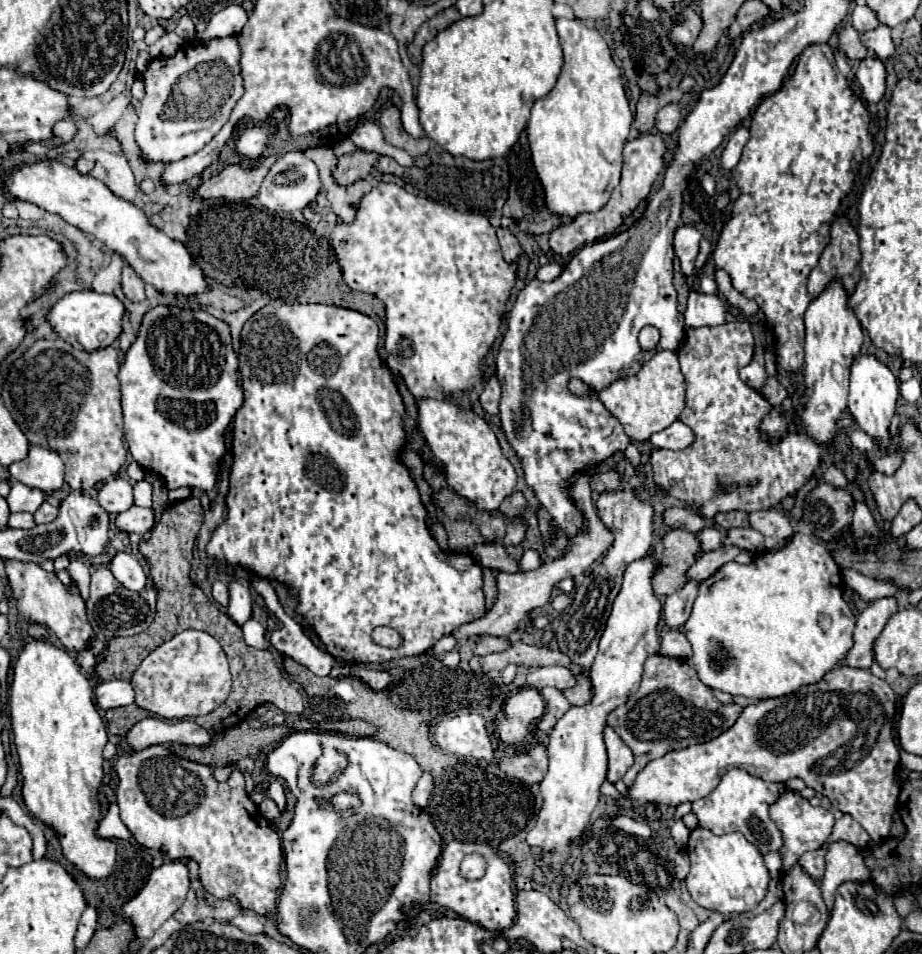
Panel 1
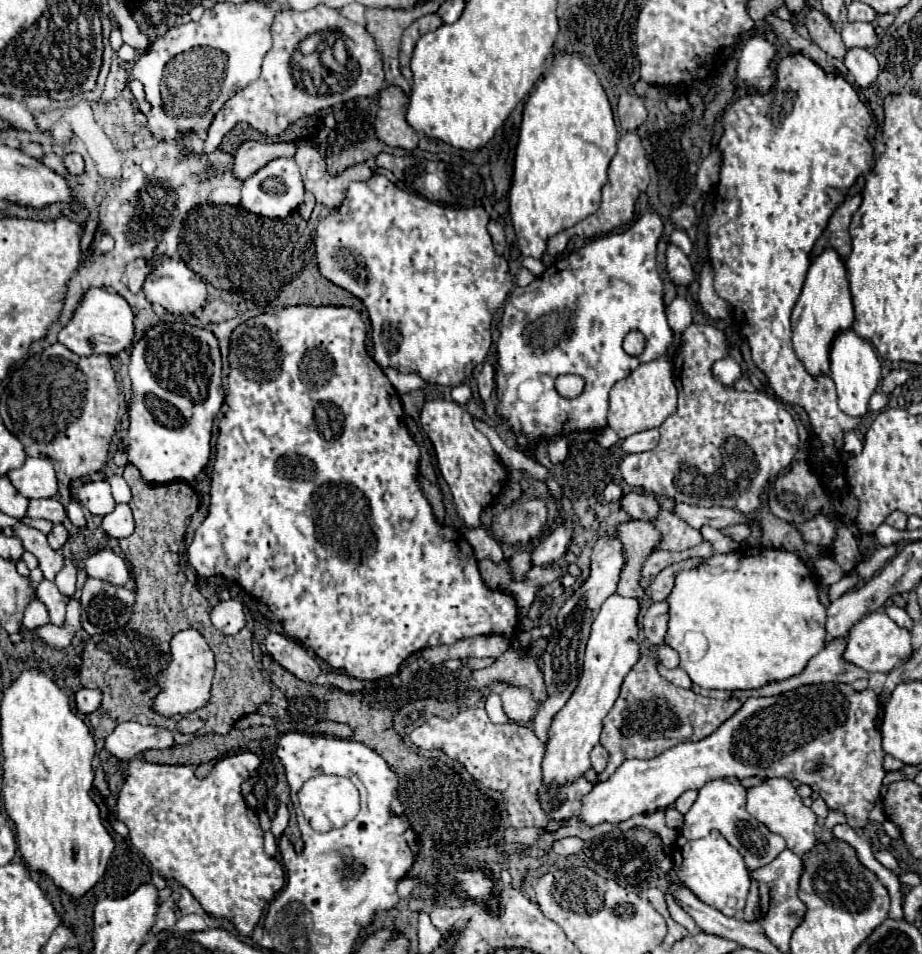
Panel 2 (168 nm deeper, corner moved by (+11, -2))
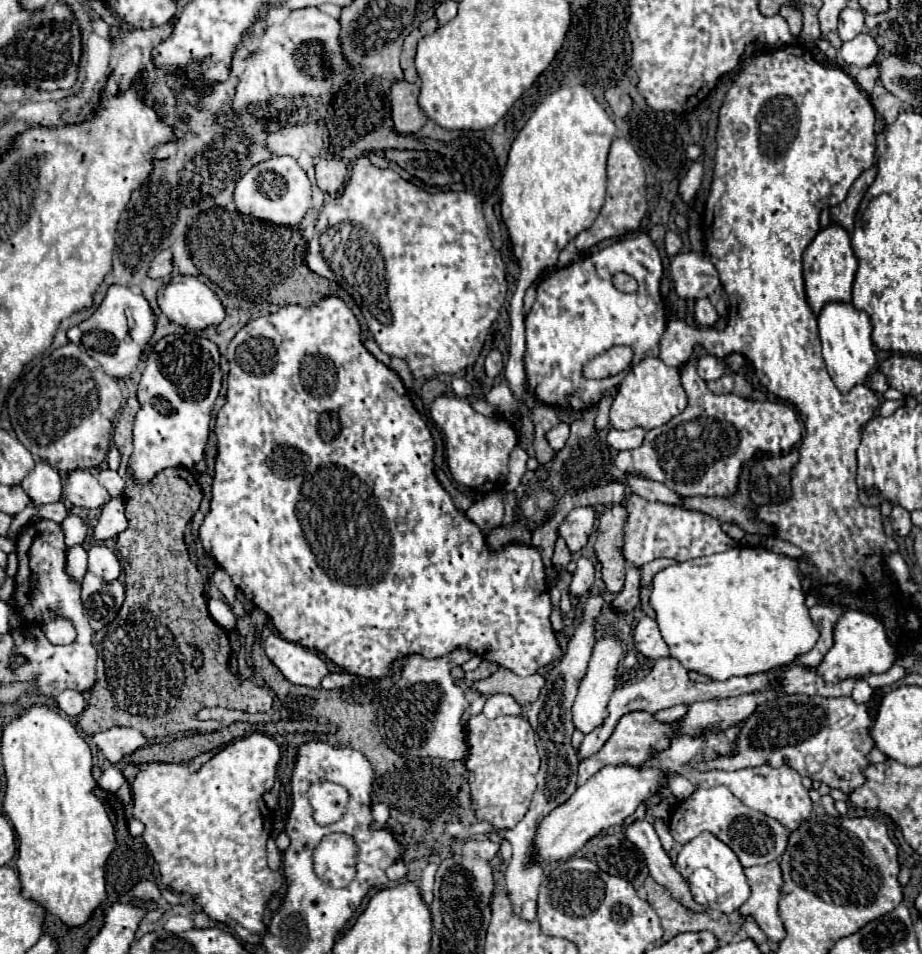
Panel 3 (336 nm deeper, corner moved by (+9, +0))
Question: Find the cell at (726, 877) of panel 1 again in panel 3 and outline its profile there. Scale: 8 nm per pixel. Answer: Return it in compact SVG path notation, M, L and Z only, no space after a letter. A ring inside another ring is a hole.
M709 832L699 834L681 848L677 856L677 870L687 880L697 904L703 904L711 910L719 910L723 914L735 912L751 894L747 878L743 874L743 866L735 852Z

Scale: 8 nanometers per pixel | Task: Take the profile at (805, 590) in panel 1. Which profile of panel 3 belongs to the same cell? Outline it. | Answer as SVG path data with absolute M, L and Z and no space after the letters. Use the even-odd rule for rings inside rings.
M739 546L727 552L667 566L653 576L649 604L657 614L655 620L671 650L671 656L687 670L701 672L713 680L727 680L731 676L749 676L779 668L811 650L819 638L805 606L797 562L765 548Z

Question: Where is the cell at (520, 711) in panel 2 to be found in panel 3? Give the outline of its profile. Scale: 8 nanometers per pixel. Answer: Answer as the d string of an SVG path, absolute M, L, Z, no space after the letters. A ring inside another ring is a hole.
M495 694L485 700L485 710L483 714L487 718L497 718L497 716L517 716L521 714L523 708L507 694Z

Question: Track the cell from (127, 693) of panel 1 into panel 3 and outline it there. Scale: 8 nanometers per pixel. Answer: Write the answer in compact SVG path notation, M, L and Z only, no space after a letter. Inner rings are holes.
M63 690L63 692L55 698L55 702L57 702L57 706L59 706L67 716L71 716L71 718L79 716L79 714L83 712L83 708L85 708L85 698L83 698L83 694L77 692L77 690Z

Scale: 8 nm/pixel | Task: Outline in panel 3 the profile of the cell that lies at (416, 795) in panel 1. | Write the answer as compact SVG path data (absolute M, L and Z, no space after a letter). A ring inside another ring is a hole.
M375 802L375 804L371 806L371 816L373 816L371 828L373 828L373 830L383 830L383 828L385 828L385 822L387 822L387 818L389 818L389 806Z

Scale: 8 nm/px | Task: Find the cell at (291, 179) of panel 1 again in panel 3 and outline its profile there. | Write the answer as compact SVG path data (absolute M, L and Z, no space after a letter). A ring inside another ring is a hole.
M273 156L255 164L235 186L233 200L237 212L273 222L279 226L297 226L311 208L311 182L303 168L291 156Z

